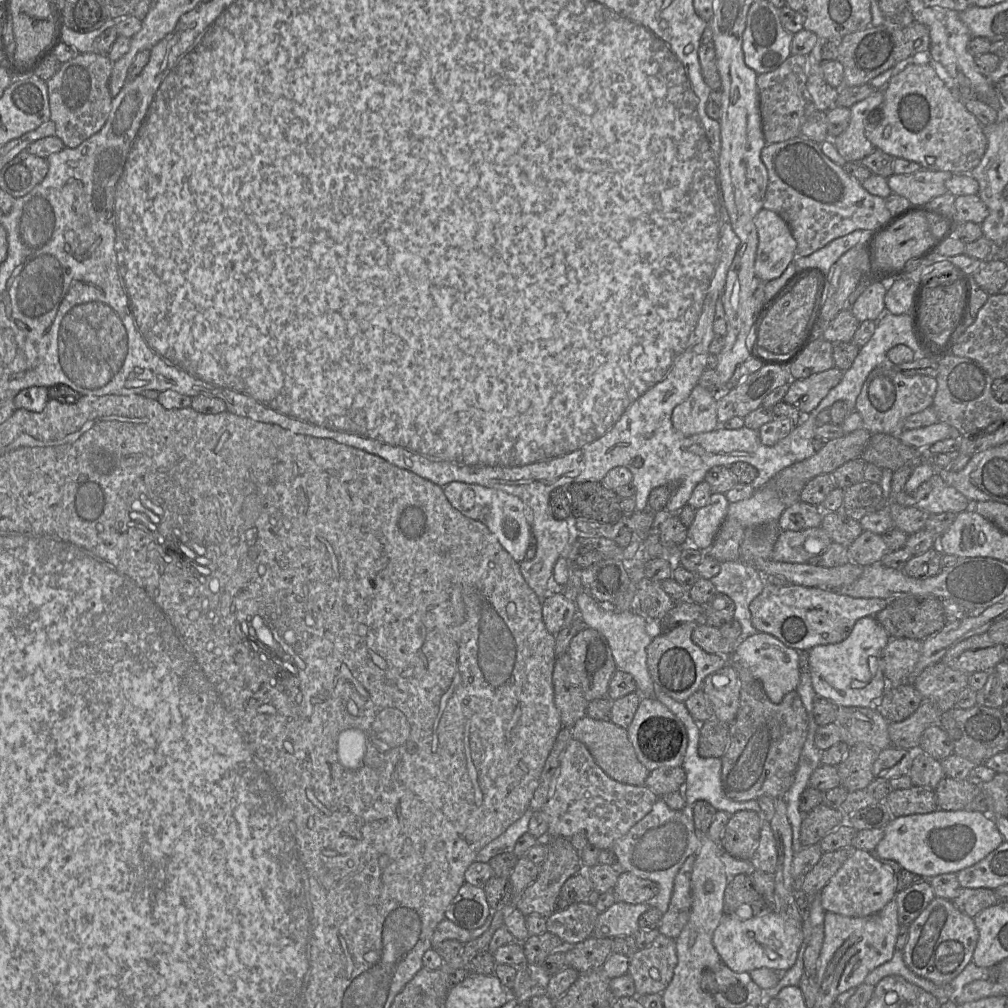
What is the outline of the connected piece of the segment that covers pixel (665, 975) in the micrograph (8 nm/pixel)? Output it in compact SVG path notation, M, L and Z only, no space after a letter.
M659 934L650 946L637 950L629 962L636 996L660 993L671 982L678 962L676 939Z

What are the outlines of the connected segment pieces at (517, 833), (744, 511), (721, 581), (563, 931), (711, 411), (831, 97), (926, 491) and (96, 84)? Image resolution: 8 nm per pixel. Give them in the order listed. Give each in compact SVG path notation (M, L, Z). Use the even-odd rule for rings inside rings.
M528 808L523 816L509 826L499 837L486 845L476 856L477 862L489 863L496 855L513 852L518 839L528 832L529 821L533 811Z
M764 485L748 499L729 503L728 519L736 519L745 529L752 529L769 522L778 522L786 507L774 488Z
M740 560L729 561L721 563L719 573L710 581L717 593L727 595L735 604L734 619L741 625L741 634L736 639L736 646L758 633L752 625L749 605L764 588L763 573Z
M571 903L563 911L554 911L546 919L547 931L558 936L564 947L570 947L591 937L598 915L595 905Z
M696 385L688 398L673 409L671 423L674 429L691 436L717 428L718 394L712 389Z
M820 39L807 56L807 97L813 101L815 107L819 111L828 111L833 105L838 96L839 89L830 86L823 77L821 69L821 47L831 40Z
M936 473L918 487L916 501L916 507L929 514L959 513L965 511L971 502Z
M78 53L71 60L62 63L59 71L46 81L50 120L55 123L55 135L67 148L76 148L104 126L112 103L109 90L112 68L113 62L107 55Z

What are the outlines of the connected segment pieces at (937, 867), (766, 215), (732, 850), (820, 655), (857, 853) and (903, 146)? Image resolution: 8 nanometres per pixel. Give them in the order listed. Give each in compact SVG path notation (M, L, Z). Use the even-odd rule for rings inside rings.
M937 809L930 813L893 817L885 826L884 837L876 846L875 851L880 857L897 861L902 868L919 874L923 879L931 879L945 873L957 874L960 870L973 866L1004 841L992 815L971 809L956 811Z
M762 208L754 217L758 246L756 278L767 282L779 277L796 258L797 242L788 224L775 212Z
M739 810L729 817L720 846L737 859L749 859L759 841L763 817L750 810Z
M874 616L858 619L850 635L836 644L820 645L809 651L809 674L816 697L827 699L838 707L875 706L888 688L883 671L883 650L890 639Z
M852 849L851 856L843 863L820 891L825 911L848 917L864 917L879 912L897 894L896 873L875 859L869 851Z
M929 63L909 64L883 88L878 120L867 120L865 136L875 149L918 163L921 169L970 173L981 161L987 138L983 126L956 94L953 82L942 80Z

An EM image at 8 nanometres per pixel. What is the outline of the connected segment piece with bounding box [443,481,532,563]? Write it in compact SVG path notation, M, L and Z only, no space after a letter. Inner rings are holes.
M458 481L447 484L443 491L454 508L463 515L484 523L516 562L525 560L532 532L525 516L525 504L521 499L502 490Z

